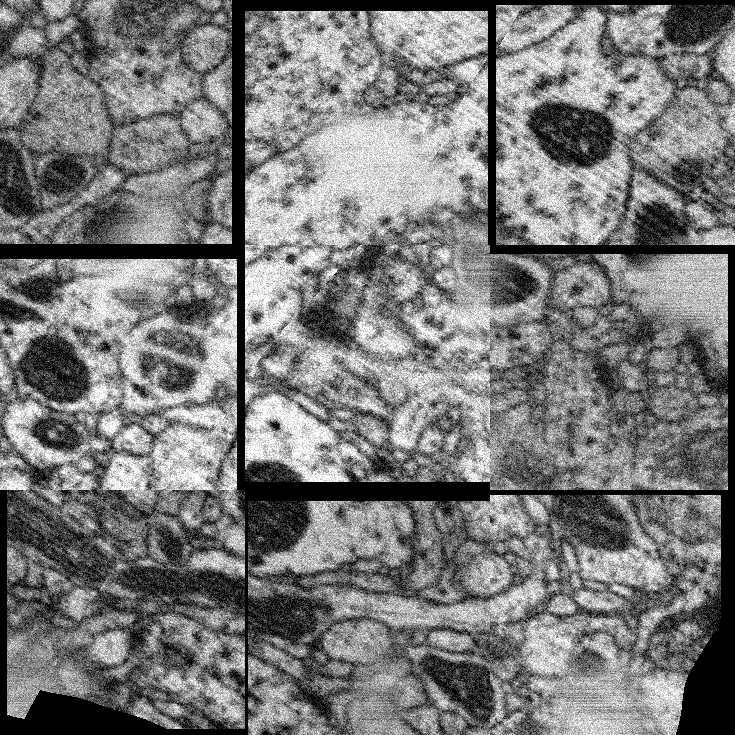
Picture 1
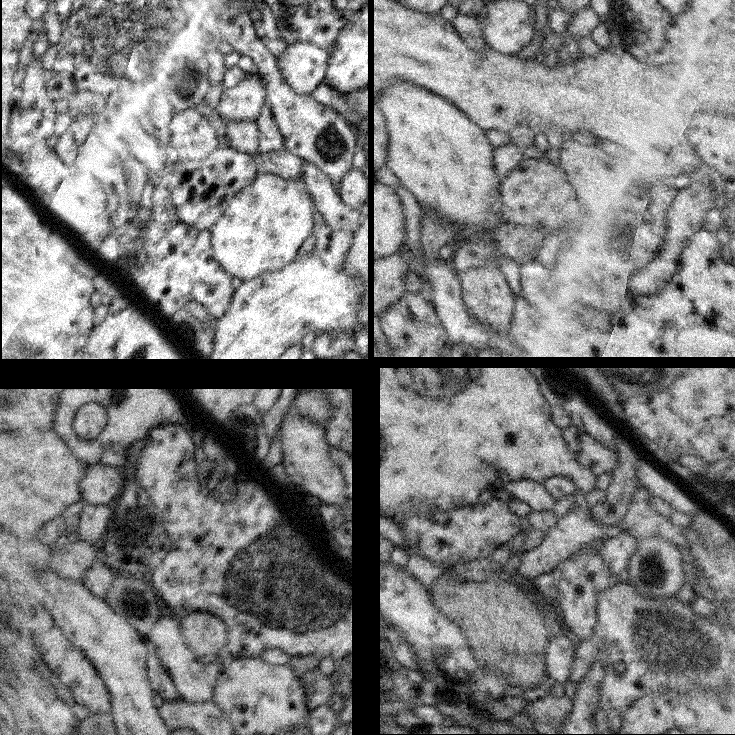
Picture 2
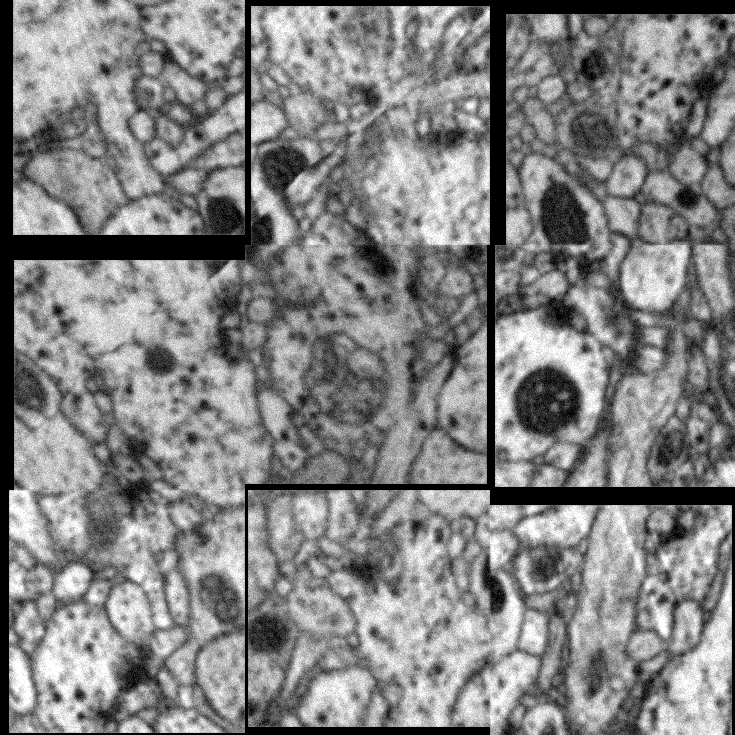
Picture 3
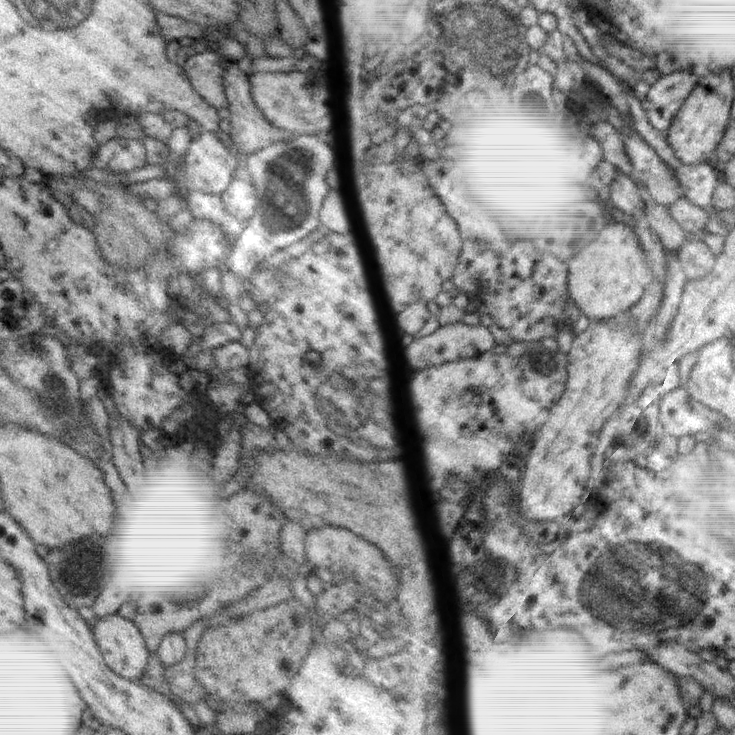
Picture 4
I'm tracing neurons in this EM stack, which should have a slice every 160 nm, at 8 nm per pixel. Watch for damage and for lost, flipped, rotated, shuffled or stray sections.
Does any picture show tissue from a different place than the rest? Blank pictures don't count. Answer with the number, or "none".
none

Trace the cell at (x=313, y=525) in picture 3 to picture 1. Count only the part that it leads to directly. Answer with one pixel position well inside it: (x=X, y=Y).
(x=230, y=265)

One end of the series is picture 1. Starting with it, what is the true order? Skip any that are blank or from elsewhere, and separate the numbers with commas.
1, 3, 4, 2

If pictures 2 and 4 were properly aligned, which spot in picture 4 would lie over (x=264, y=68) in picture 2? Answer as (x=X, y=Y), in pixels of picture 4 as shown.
(x=605, y=109)

